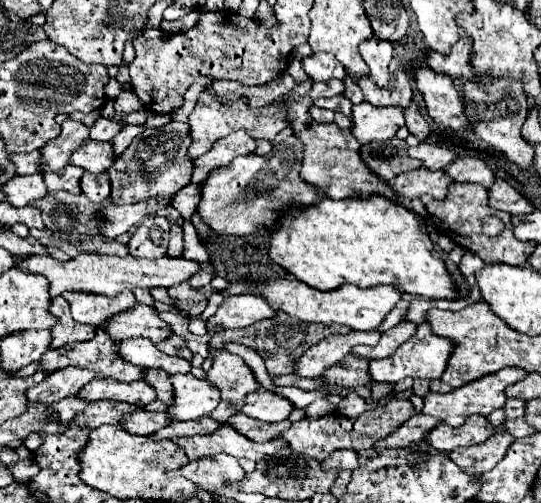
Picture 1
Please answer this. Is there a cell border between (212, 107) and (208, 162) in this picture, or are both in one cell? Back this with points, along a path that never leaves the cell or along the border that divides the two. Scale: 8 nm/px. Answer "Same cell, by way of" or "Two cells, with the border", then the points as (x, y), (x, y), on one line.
Two cells, with the border (194, 160), (204, 155), (204, 153), (208, 153), (216, 141), (239, 130), (248, 131), (250, 137), (256, 140)

